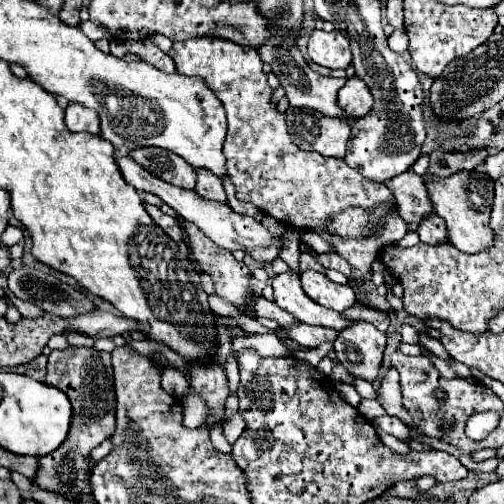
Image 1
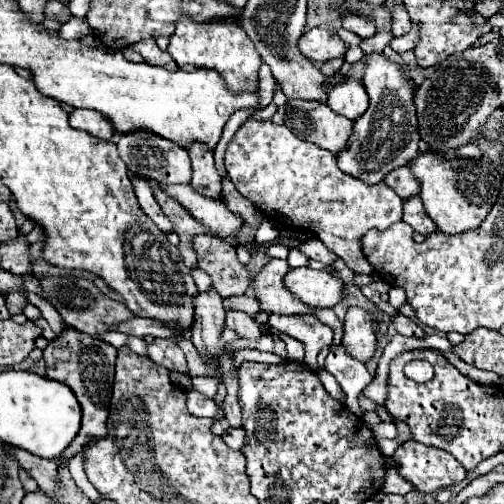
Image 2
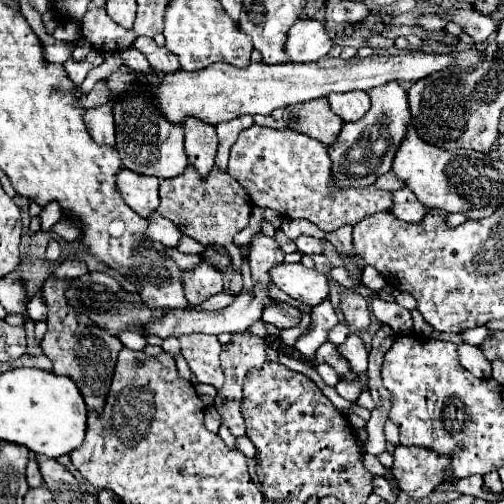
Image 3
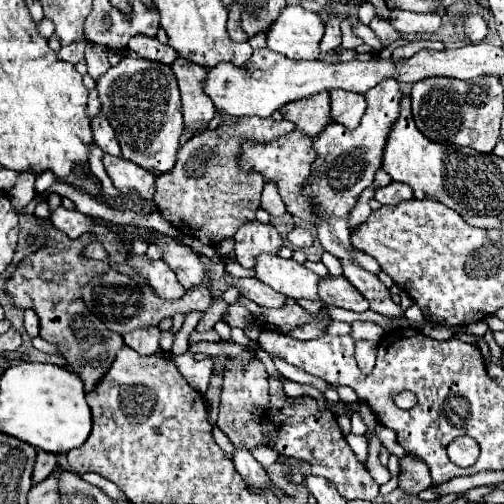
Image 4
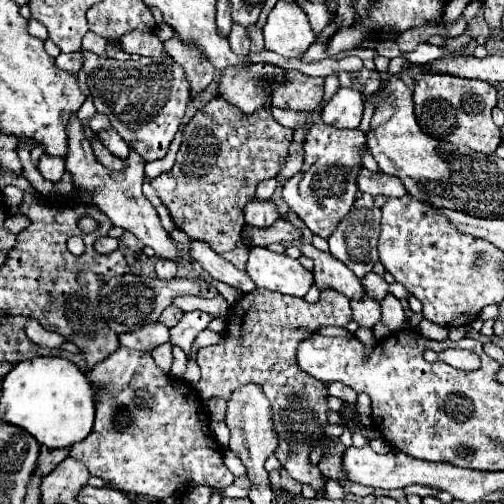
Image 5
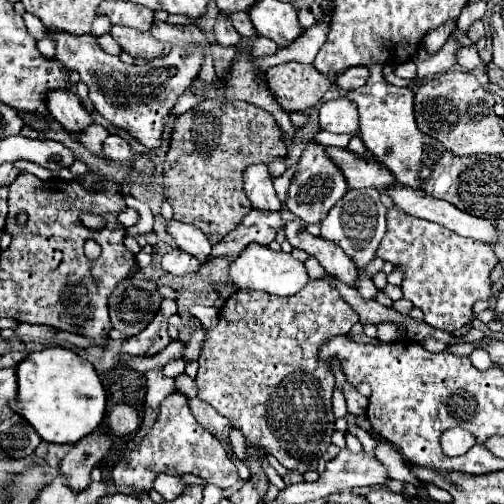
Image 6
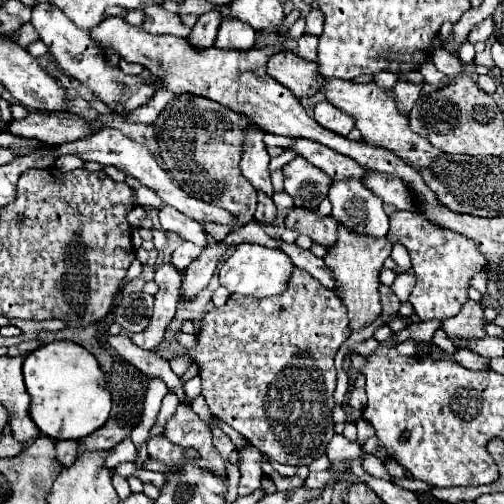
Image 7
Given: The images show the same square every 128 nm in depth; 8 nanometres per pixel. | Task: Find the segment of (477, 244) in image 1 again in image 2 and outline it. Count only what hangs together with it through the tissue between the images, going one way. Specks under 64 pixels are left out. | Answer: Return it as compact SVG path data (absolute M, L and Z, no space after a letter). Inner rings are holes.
M420 152L408 168L422 184L420 198L424 202L428 216L436 222L436 226L444 234L452 234L452 236L478 228L486 218L486 214L490 212L490 208L494 206L502 186L500 170L492 164L492 160L484 160L484 158L446 160L434 152Z

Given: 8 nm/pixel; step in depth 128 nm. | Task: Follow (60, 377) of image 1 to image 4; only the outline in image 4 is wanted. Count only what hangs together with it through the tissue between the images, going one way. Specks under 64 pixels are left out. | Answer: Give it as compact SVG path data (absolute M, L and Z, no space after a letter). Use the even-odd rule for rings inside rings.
M44 226L50 244L36 250L32 256L26 256L20 266L16 268L14 276L6 282L10 300L18 308L32 308L40 318L40 338L50 344L56 344L60 354L68 362L68 370L78 374L84 382L86 392L92 392L96 384L102 380L118 350L124 346L120 334L108 330L96 316L92 316L84 302L80 300L80 290L88 280L100 276L102 272L110 270L108 262L86 260L82 256L82 248L90 242L92 234L84 234L78 240L70 240L64 232L56 230L54 226Z

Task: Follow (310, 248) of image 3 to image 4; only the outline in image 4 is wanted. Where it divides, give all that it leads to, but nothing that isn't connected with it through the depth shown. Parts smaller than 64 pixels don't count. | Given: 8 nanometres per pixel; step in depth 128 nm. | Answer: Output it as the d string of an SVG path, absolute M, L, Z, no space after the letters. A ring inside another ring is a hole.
M296 226L296 228L288 234L288 240L292 242L292 246L294 246L294 248L310 248L310 246L314 244L312 234L310 234L308 230L300 228L300 226Z

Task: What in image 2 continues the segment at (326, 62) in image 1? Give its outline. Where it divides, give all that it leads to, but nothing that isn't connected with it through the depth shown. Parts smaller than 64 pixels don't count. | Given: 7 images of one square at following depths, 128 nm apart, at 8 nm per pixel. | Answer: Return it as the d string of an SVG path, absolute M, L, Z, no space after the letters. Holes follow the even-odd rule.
M312 28L306 34L302 34L302 38L298 40L298 48L306 58L316 62L344 58L346 54L346 42L340 36L320 28ZM384 31L377 33L372 38L363 40L361 43L361 48L364 53L378 51L381 52L389 44L390 40L393 38L391 31Z

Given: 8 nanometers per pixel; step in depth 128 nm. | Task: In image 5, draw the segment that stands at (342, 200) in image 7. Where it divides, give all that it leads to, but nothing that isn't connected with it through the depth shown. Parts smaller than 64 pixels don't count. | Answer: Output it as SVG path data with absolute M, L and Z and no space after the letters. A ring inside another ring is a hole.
M360 196L352 208L352 212L346 216L344 224L328 238L330 244L330 254L344 262L356 276L364 276L372 272L374 264L378 262L378 252L376 252L376 240L380 234L380 210L374 206L372 196ZM368 296L362 302L352 302L352 320L362 328L374 328L380 320L380 304L368 300Z

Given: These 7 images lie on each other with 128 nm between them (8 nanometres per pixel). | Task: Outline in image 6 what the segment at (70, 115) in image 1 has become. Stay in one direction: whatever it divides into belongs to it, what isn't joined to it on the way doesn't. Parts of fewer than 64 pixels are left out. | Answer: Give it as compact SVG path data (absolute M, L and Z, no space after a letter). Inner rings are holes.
M109 134L104 142L104 156L112 162L124 162L132 158L132 150L130 150L130 144L122 136Z

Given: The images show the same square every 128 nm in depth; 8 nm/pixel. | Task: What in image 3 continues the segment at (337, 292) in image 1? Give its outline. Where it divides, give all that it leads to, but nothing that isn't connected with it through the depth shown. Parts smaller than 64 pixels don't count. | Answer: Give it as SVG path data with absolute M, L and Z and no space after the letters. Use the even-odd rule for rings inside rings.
M280 264L270 272L272 282L288 296L308 304L318 306L328 298L330 280L326 274L310 270L302 264Z

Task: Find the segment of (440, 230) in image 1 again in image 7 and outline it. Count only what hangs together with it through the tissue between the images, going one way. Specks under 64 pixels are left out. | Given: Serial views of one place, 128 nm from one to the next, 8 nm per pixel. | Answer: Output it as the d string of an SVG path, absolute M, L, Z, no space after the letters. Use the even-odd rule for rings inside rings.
M296 140L292 150L304 156L310 164L322 168L332 180L362 180L366 176L366 168L362 168L358 162L312 140Z

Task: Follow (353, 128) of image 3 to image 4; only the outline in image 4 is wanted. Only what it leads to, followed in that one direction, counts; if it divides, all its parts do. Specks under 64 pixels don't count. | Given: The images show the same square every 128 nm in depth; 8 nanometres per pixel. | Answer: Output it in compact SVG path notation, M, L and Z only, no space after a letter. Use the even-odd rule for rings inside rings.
M390 82L390 88L372 88L372 90L368 90L368 94L364 94L368 98L368 110L362 116L362 122L358 128L348 130L344 126L330 124L320 136L314 138L314 148L318 152L318 158L312 168L312 180L308 184L308 194L312 196L312 200L316 200L318 240L326 252L330 252L332 256L336 256L340 260L344 276L350 280L350 284L348 284L348 280L344 280L344 276L322 278L320 288L318 288L320 298L326 304L332 304L332 306L338 306L344 310L352 310L352 312L368 310L368 302L370 302L370 310L374 310L386 318L400 320L402 324L408 324L408 320L404 318L404 310L392 302L388 288L378 280L378 276L366 272L364 268L360 268L358 264L352 262L354 248L350 244L350 228L348 228L348 214L354 208L362 190L372 184L374 174L380 170L388 132L392 130L392 124L400 116L402 90L392 88L392 86L396 86L396 82Z

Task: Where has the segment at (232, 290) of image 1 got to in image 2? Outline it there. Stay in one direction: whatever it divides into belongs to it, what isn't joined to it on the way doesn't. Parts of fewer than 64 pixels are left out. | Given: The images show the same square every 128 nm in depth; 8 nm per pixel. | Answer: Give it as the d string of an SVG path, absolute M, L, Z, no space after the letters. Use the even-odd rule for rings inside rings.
M192 238L198 254L198 266L212 278L214 290L224 298L242 296L252 278L236 258L236 248L220 238ZM230 310L226 314L226 326L228 328L234 328L238 332L240 338L246 338L246 340L258 340L262 336L256 320L244 312L236 312L236 310Z

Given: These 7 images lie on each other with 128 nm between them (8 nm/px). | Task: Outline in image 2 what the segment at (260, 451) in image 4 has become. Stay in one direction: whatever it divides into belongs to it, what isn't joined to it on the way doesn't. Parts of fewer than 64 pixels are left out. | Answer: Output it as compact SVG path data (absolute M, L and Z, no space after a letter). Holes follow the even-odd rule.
M240 426L240 428L228 428L228 432L222 436L222 440L224 440L230 448L240 450L242 444L244 444L244 428L242 428L242 426Z

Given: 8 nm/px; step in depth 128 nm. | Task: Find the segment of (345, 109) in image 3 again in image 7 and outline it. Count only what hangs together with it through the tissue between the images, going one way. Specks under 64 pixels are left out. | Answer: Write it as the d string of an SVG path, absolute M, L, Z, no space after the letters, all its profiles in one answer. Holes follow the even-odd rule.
M324 100L320 104L316 104L314 108L314 118L320 126L328 128L330 132L336 132L340 136L346 136L352 128L354 128L354 118L346 112L342 112L338 106L334 106L332 102Z

